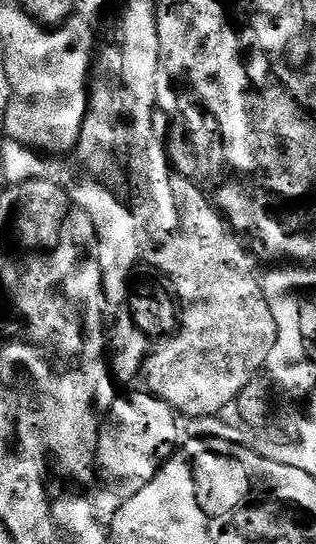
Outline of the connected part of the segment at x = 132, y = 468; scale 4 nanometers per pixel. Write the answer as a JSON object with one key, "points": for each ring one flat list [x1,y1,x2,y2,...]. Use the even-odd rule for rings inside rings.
{"points":[[146,389,113,400,111,412,105,415,99,429,98,474,119,487,120,496,137,494,142,487,149,485,149,481,153,481,159,468,175,454,180,442,178,421,177,412]]}

